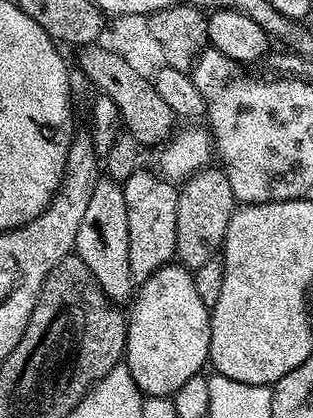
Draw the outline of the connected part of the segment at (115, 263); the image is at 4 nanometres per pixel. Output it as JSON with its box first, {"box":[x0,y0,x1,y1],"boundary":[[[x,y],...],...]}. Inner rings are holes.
{"box":[74,177,137,305],"boundary":[[[100,177],[97,189],[93,189],[93,197],[85,209],[81,229],[77,229],[74,254],[79,255],[85,265],[89,265],[93,277],[97,277],[101,289],[115,305],[123,305],[127,298],[128,302],[137,287],[137,280],[130,271],[129,247],[129,221],[122,186],[110,177]]]}

